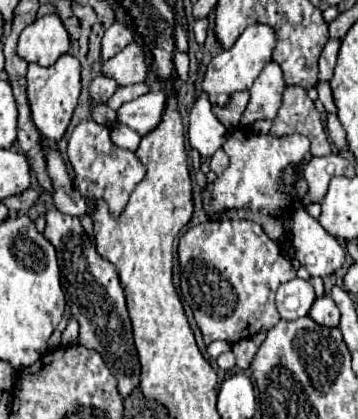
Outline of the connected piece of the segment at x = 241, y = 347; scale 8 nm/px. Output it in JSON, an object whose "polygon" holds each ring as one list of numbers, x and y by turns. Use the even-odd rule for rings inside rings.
{"polygon":[[241,339,241,341,233,343,233,353,237,359,237,367,245,371,245,369,249,369,249,365,257,353,257,345,251,339]]}

